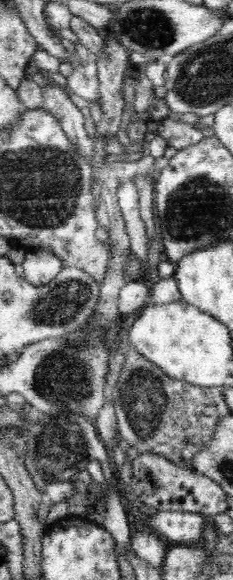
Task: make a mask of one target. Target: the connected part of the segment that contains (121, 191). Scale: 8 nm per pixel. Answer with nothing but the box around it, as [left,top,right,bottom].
[118,179,148,263]

